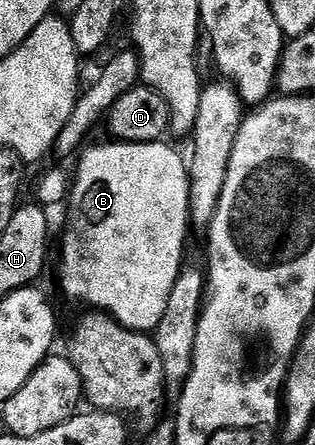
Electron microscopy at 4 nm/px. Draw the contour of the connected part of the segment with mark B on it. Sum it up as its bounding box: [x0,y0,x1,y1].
[59,141,191,333]

